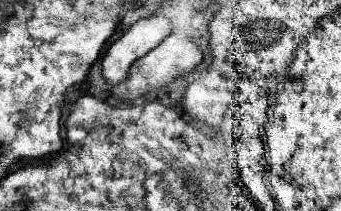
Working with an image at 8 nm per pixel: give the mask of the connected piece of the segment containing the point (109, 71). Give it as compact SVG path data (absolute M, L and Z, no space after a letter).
M149 16L135 22L119 40L115 40L103 58L103 76L109 84L125 80L131 60L145 56L161 40L171 34L169 20L165 16Z

